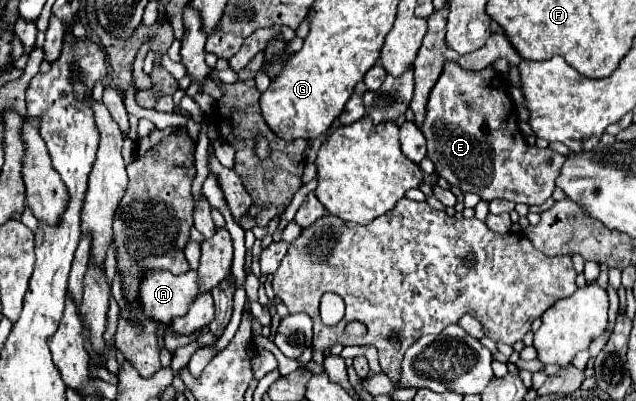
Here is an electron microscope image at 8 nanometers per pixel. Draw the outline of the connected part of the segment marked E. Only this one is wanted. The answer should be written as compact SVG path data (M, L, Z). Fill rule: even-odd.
M447 62L443 68L443 74L439 76L437 84L433 86L427 102L425 120L421 126L421 132L427 140L427 158L435 164L435 172L445 178L451 186L459 186L461 192L473 192L481 200L491 202L495 198L511 200L511 202L523 202L527 206L531 204L543 204L547 198L551 198L555 188L555 178L559 176L559 170L565 162L565 156L549 150L549 148L533 148L525 142L517 128L517 114L513 108L511 98L507 96L503 78L497 70L487 66L481 72L469 72L463 70L459 64ZM483 104L493 106L489 108L493 114L479 114L483 112Z

